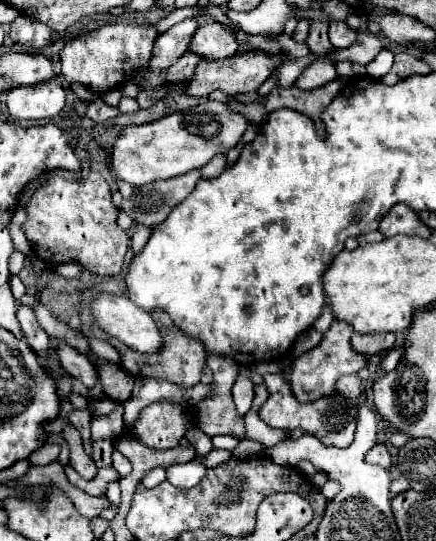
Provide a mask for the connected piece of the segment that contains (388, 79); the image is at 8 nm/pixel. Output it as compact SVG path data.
M397 53L391 71L389 71L385 77L381 77L381 81L383 81L385 85L395 85L397 81L415 75L415 73L417 73L417 61L419 61L419 59L415 59L415 57L409 55L409 53Z

